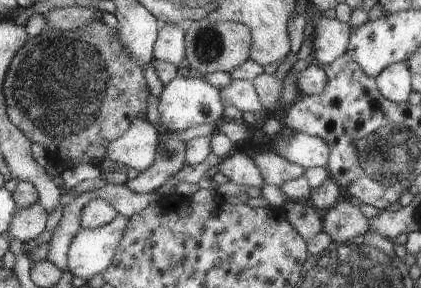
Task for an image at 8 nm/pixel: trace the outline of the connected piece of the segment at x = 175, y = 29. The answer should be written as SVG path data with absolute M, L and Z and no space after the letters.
M165 24L153 46L153 57L160 62L167 62L176 67L185 64L187 44L185 31L177 24Z

